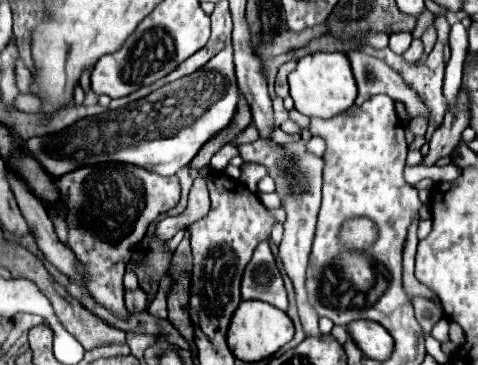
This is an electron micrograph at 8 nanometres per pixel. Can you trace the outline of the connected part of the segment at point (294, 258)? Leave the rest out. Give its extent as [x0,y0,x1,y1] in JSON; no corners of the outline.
[240,138,322,336]

